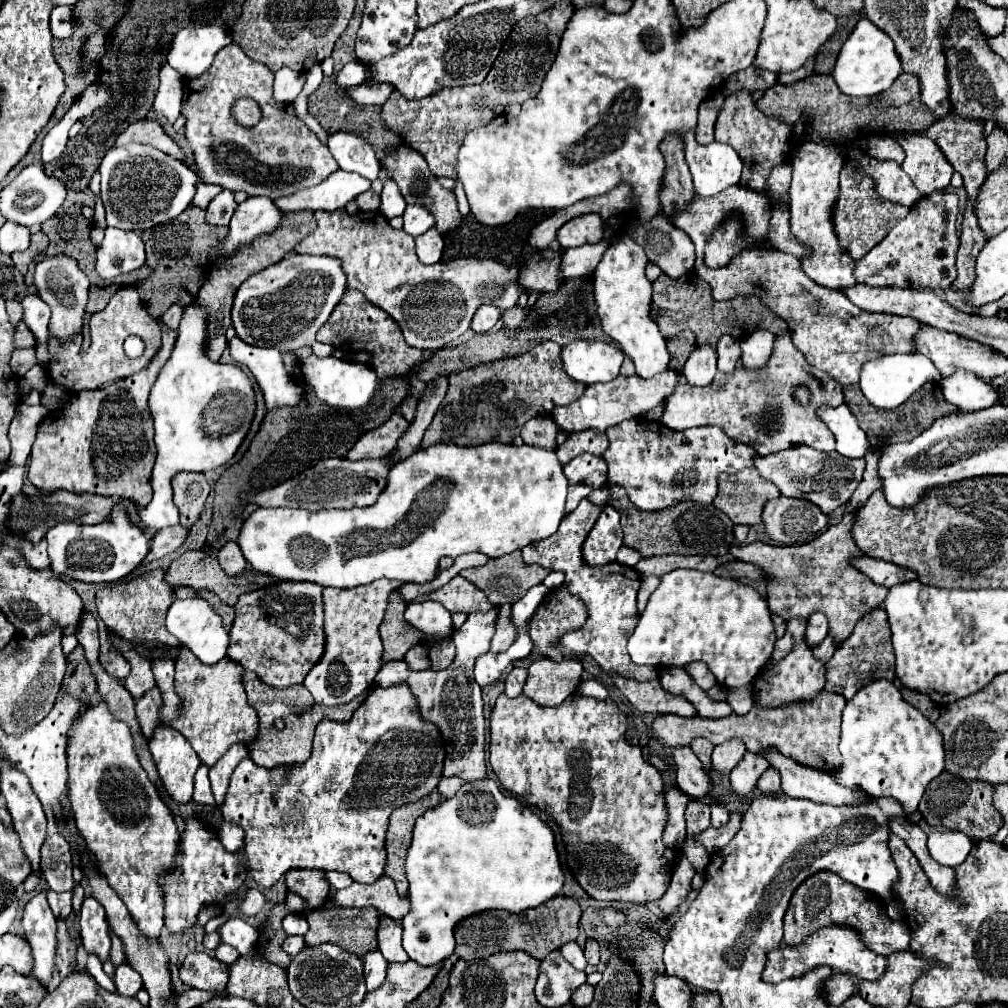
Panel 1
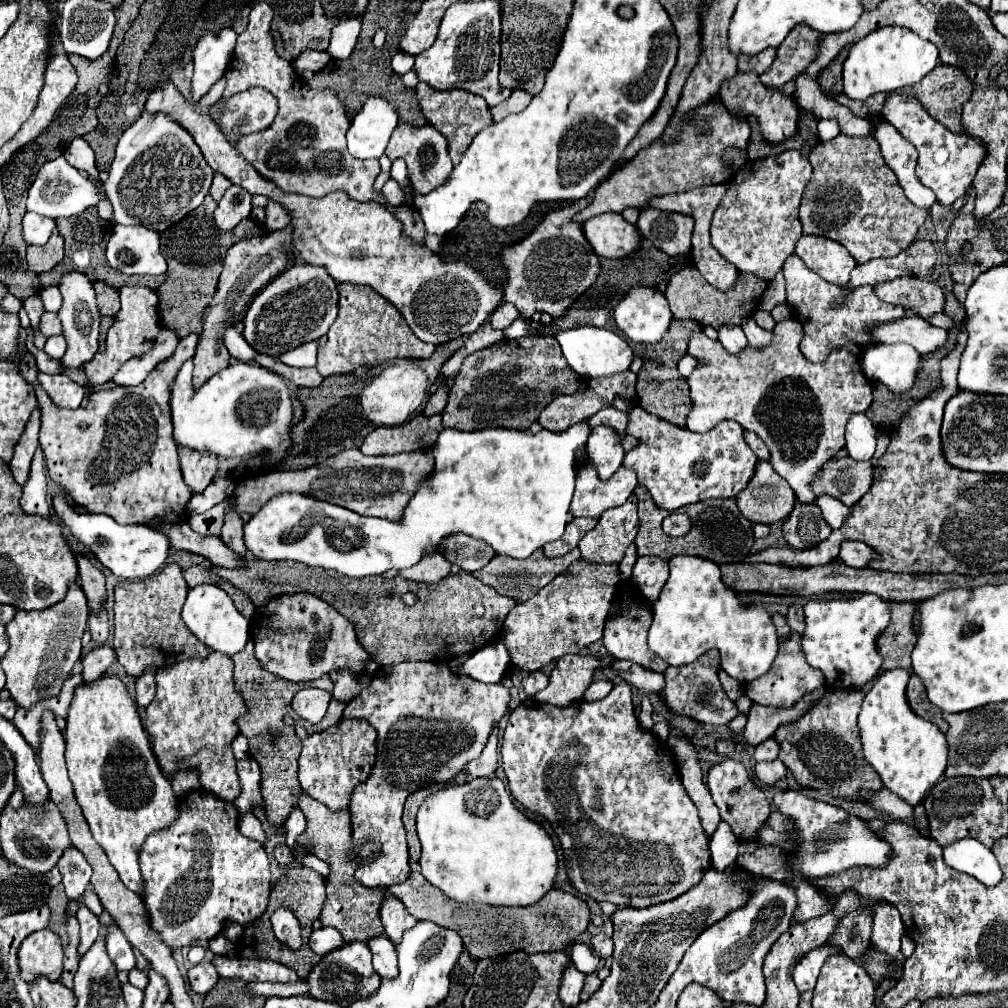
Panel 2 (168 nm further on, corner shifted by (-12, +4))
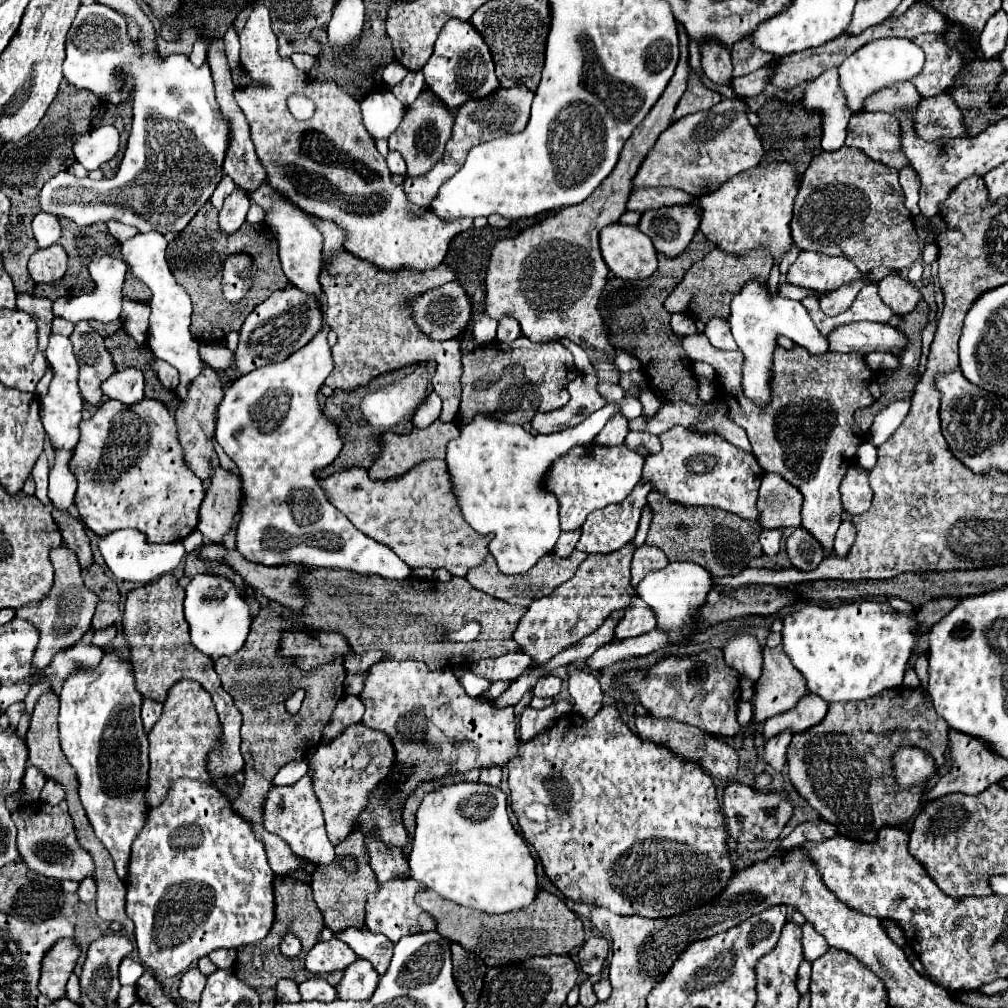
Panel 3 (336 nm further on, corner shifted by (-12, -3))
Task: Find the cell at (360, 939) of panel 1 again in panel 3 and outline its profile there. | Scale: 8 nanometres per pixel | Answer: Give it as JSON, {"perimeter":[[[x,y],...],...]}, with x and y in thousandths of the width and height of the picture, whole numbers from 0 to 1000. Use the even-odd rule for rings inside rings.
{"perimeter":[[[350,822],[348,828],[344,828],[342,834],[332,838],[334,850],[350,848],[354,852],[354,856],[356,856],[354,866],[340,864],[340,860],[336,856],[324,856],[324,858],[316,858],[314,864],[309,868],[309,880],[311,880],[313,896],[314,896],[314,900],[320,906],[322,920],[326,920],[330,926],[338,926],[338,924],[342,924],[346,920],[360,922],[362,920],[364,888],[376,884],[376,876],[374,876],[368,860],[366,860],[366,852],[364,852],[362,840],[360,840],[360,832],[362,832],[362,828],[358,824],[354,824],[354,822]]]}

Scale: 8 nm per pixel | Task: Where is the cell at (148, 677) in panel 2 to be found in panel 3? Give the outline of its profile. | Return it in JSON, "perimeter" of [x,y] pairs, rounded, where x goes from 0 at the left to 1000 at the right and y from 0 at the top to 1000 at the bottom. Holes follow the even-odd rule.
{"perimeter":[[[142,693],[142,699],[140,699],[140,713],[142,713],[142,719],[144,723],[148,725],[152,721],[152,717],[158,713],[160,709],[160,697],[158,695],[152,695],[152,693]]]}

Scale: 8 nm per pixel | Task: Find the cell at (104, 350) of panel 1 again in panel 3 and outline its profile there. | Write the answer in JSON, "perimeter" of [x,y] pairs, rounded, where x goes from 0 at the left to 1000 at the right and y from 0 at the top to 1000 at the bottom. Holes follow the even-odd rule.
{"perimeter":[[[124,297],[119,318],[122,320],[122,328],[138,344],[142,344],[146,338],[146,324],[148,324],[148,303]]]}

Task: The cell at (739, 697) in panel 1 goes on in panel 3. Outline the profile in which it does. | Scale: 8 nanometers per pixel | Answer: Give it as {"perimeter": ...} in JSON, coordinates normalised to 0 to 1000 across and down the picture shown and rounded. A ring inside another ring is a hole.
{"perimeter":[[[801,688],[787,703],[777,705],[765,713],[761,713],[757,717],[757,733],[765,733],[775,725],[801,725],[801,721],[807,721],[809,717],[813,717],[820,707],[820,697],[809,689],[809,688]]]}

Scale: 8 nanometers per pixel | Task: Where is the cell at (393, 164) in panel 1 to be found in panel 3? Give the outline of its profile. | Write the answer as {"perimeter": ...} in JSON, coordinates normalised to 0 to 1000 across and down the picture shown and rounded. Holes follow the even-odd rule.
{"perimeter":[[[420,90],[416,98],[404,106],[400,122],[386,138],[386,148],[396,150],[404,162],[404,176],[418,176],[439,158],[441,144],[447,138],[447,126],[449,126],[449,116],[443,114],[439,106],[432,106],[432,102],[428,102],[426,90]]]}

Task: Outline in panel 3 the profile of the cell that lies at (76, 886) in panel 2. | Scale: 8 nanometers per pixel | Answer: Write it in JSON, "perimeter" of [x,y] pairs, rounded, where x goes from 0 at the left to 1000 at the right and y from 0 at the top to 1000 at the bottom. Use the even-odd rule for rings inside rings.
{"perimeter":[[[84,870],[84,872],[78,876],[76,886],[78,886],[78,894],[82,894],[82,896],[92,894],[92,892],[94,892],[94,874],[92,874],[90,870]]]}

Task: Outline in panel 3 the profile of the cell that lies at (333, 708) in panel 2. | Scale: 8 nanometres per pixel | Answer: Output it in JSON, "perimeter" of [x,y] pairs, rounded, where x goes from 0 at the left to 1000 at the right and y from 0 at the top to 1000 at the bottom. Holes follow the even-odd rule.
{"perimeter":[[[259,604],[253,612],[247,632],[243,640],[227,652],[217,652],[213,656],[213,666],[221,678],[221,684],[231,691],[233,701],[241,709],[239,719],[239,749],[243,753],[241,769],[243,777],[239,781],[237,793],[233,793],[231,803],[247,816],[261,814],[261,797],[265,787],[271,781],[271,771],[275,765],[287,755],[303,753],[307,745],[311,745],[318,733],[320,725],[328,715],[328,707],[332,697],[342,688],[340,674],[342,664],[338,658],[324,658],[324,662],[313,664],[311,668],[299,668],[287,654],[275,650],[275,640],[279,634],[279,626],[311,626],[309,622],[293,620],[269,604]],[[301,682],[305,686],[297,707],[289,709],[285,705],[285,693],[293,688],[293,684]],[[291,719],[297,719],[297,729],[291,725]]]}

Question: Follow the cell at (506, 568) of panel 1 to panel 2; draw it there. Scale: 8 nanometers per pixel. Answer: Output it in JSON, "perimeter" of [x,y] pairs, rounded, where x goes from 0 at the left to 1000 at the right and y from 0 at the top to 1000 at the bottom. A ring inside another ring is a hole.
{"perimeter":[[[535,544],[535,548],[531,548],[531,552],[525,552],[521,556],[509,556],[503,552],[491,552],[481,563],[473,565],[469,571],[473,575],[477,575],[479,579],[491,583],[495,589],[511,593],[515,597],[525,595],[529,589],[533,589],[539,581],[543,581],[553,569],[557,569],[559,565],[563,565],[570,556],[574,556],[576,548],[574,544],[568,544],[566,548],[563,548],[563,552],[555,552],[555,554],[541,554],[539,546]]]}

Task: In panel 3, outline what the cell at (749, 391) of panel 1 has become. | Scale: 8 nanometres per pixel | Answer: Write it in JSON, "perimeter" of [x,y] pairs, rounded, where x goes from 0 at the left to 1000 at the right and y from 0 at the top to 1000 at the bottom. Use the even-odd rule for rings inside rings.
{"perimeter":[[[697,330],[678,334],[678,346],[684,356],[693,356],[703,360],[709,366],[709,384],[715,390],[715,396],[721,402],[721,414],[741,428],[741,434],[747,441],[747,451],[757,467],[771,469],[789,481],[797,491],[795,515],[797,523],[813,535],[818,545],[818,553],[826,547],[826,533],[830,523],[836,517],[836,505],[832,495],[832,479],[840,463],[848,461],[848,447],[856,439],[856,430],[846,418],[846,410],[852,404],[862,404],[874,392],[870,382],[870,372],[864,370],[856,358],[856,352],[840,352],[830,348],[818,348],[813,352],[803,350],[795,342],[787,346],[769,344],[767,348],[767,372],[765,372],[765,396],[759,404],[753,404],[737,388],[737,350],[735,348],[713,348],[709,346]]]}

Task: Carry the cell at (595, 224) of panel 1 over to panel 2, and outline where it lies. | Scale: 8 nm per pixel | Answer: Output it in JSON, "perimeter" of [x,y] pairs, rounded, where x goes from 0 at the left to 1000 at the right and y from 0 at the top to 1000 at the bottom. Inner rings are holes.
{"perimeter":[[[594,212],[578,222],[582,238],[598,256],[622,256],[634,250],[636,232],[616,212]]]}

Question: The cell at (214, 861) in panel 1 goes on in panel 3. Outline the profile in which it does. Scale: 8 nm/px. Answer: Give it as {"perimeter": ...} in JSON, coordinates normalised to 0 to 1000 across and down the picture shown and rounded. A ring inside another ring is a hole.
{"perimeter":[[[176,773],[170,779],[166,793],[158,801],[152,801],[148,805],[146,816],[132,836],[128,868],[124,874],[126,876],[126,910],[130,910],[134,916],[134,936],[136,936],[138,949],[140,949],[142,957],[152,963],[156,975],[162,979],[162,973],[166,973],[168,969],[172,969],[180,963],[186,963],[191,953],[207,947],[213,941],[219,941],[219,939],[235,941],[239,938],[249,938],[249,936],[259,934],[267,926],[269,916],[271,916],[271,872],[273,872],[273,868],[265,856],[261,836],[257,836],[257,832],[251,830],[249,818],[239,809],[235,809],[231,805],[229,797],[225,797],[225,793],[221,793],[221,789],[217,789],[217,785],[213,785],[213,781],[209,781],[207,777],[191,775],[191,773]]]}

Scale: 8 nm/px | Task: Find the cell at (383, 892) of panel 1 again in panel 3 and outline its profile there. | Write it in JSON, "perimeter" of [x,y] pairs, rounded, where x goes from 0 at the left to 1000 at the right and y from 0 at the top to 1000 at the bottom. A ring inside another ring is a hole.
{"perimeter":[[[416,882],[412,896],[432,912],[432,924],[438,930],[455,936],[461,943],[475,947],[483,959],[513,955],[523,951],[523,947],[563,947],[580,934],[576,912],[553,888],[539,882],[527,900],[499,908],[483,908],[465,900],[457,900],[432,888],[428,882]]]}

